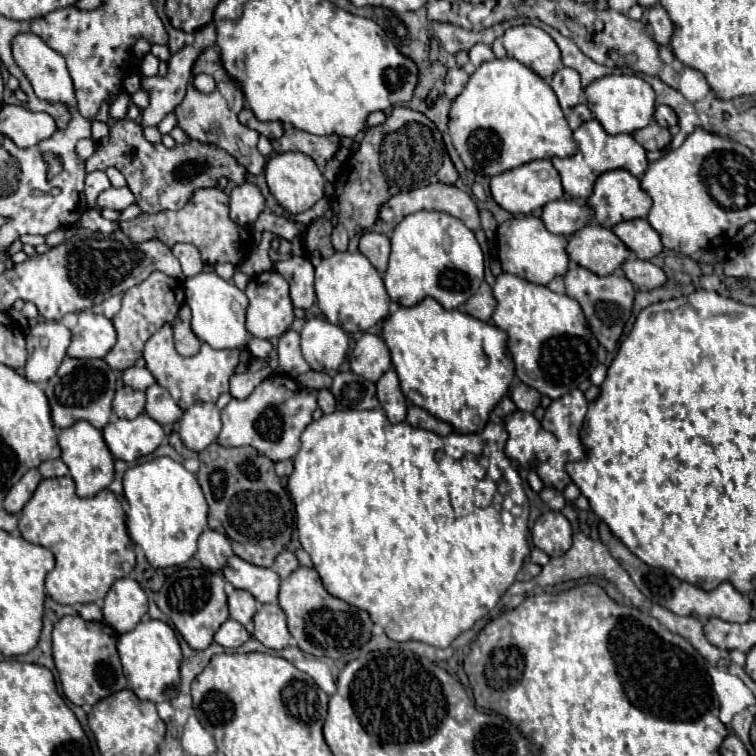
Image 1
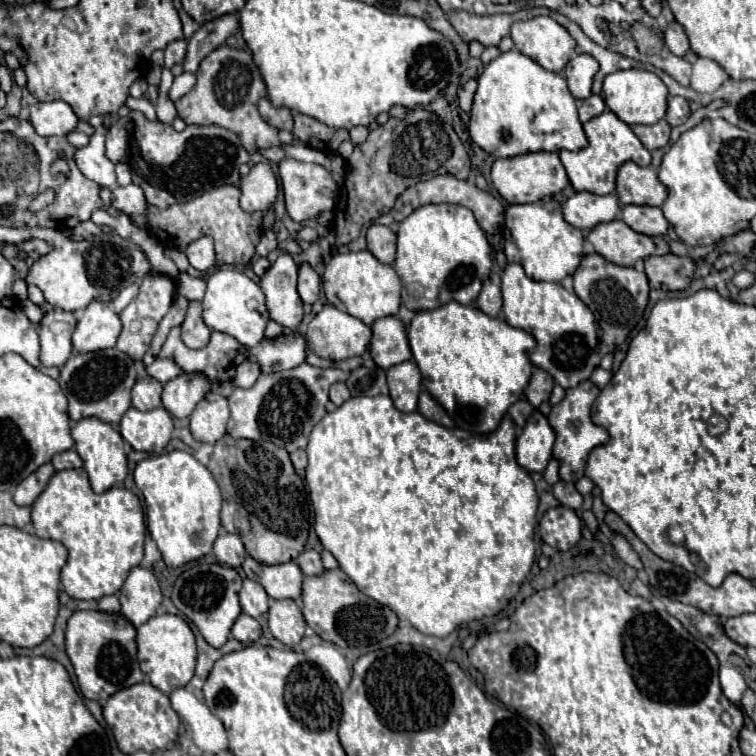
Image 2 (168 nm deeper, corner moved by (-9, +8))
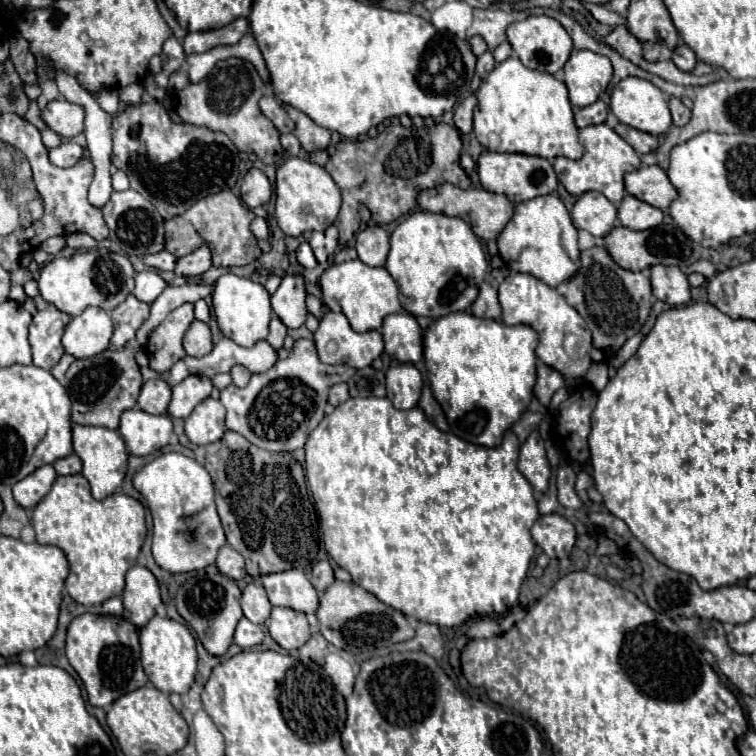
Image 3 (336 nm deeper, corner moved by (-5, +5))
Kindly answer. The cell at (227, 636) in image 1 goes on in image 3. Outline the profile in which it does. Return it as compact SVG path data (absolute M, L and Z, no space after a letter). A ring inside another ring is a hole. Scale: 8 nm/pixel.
M241 618L235 630L235 644L241 648L251 648L263 642L263 626L257 626L253 622L249 622L247 618Z

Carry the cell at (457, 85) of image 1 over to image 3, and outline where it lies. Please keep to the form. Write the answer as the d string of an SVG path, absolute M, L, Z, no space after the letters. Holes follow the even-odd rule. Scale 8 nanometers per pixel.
M475 94L463 98L457 104L455 114L453 114L453 122L455 122L455 126L461 134L469 134L473 130L473 110L475 110L475 106L477 106L477 96Z

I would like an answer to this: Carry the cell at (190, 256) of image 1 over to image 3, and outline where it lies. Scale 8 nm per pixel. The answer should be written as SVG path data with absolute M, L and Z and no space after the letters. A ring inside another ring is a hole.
M201 246L195 252L177 260L175 274L185 276L185 278L197 278L209 268L211 268L211 250L207 246Z

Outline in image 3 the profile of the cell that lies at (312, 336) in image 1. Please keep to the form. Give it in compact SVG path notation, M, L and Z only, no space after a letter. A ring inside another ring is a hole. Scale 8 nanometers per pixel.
M327 312L315 332L315 346L319 352L319 360L325 364L347 364L353 368L365 368L365 366L371 366L373 360L383 354L385 344L383 344L383 336L379 330L359 334L349 326L349 322L343 314Z

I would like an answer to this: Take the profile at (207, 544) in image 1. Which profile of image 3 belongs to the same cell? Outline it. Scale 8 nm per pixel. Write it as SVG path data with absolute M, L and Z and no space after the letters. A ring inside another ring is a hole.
M223 546L219 550L217 568L219 568L221 574L225 574L227 578L233 578L237 582L247 576L247 572L245 572L245 558L237 550L233 550L231 546Z

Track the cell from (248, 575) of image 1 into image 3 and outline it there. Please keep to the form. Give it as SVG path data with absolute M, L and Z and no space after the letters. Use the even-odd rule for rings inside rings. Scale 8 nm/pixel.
M285 570L259 578L273 606L287 606L297 612L313 614L319 608L319 596L303 570Z

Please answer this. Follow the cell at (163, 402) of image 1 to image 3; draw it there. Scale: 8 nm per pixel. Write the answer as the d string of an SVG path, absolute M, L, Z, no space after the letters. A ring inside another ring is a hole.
M189 376L183 382L175 384L173 386L173 398L169 404L169 416L187 418L199 402L209 398L211 390L213 390L211 380L201 378L201 376Z

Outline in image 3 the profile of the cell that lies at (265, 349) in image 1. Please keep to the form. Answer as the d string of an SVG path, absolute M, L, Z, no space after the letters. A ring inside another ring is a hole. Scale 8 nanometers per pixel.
M273 316L273 318L271 318L271 328L269 328L267 342L269 342L275 350L281 350L285 336L287 336L287 326L285 326L277 316Z

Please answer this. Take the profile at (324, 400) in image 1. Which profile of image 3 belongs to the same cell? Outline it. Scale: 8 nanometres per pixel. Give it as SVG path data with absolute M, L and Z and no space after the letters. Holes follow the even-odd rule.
M341 382L341 384L335 384L335 386L329 390L329 404L333 404L333 406L339 406L339 404L343 404L345 400L349 400L347 384L345 384L345 382Z

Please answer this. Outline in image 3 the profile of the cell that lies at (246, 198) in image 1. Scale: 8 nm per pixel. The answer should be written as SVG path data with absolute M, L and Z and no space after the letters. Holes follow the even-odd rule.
M251 168L241 180L241 200L249 208L255 208L265 204L269 198L271 198L269 178L259 168Z

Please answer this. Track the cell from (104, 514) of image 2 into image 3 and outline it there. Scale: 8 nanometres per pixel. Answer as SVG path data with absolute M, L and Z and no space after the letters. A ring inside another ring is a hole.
M83 474L57 476L53 488L33 512L33 528L39 544L53 544L65 552L69 560L65 588L69 596L83 606L121 596L125 574L137 564L139 550L147 536L145 508L141 502L121 492L105 500L95 500Z

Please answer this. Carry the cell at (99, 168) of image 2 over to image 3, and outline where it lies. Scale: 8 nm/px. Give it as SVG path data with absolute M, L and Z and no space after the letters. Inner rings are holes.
M63 140L57 148L51 148L49 150L49 160L55 164L55 166L73 166L73 162L81 160L85 154L83 154L83 148L71 140Z

